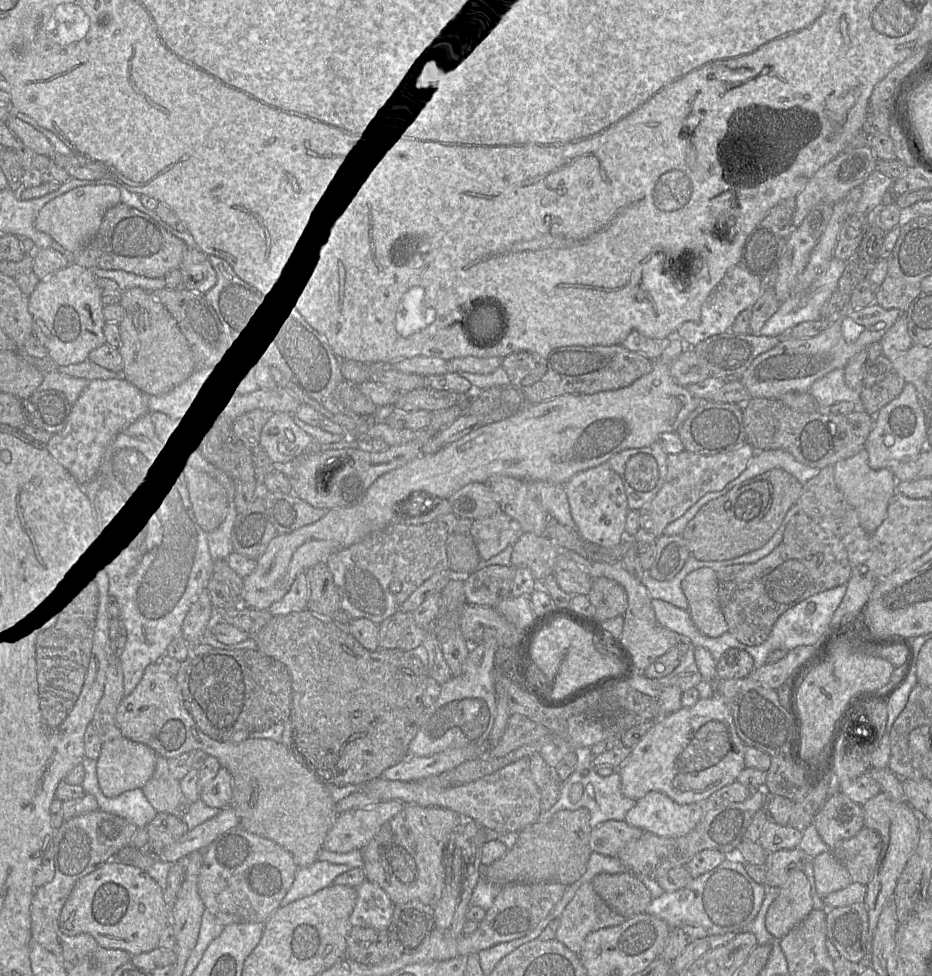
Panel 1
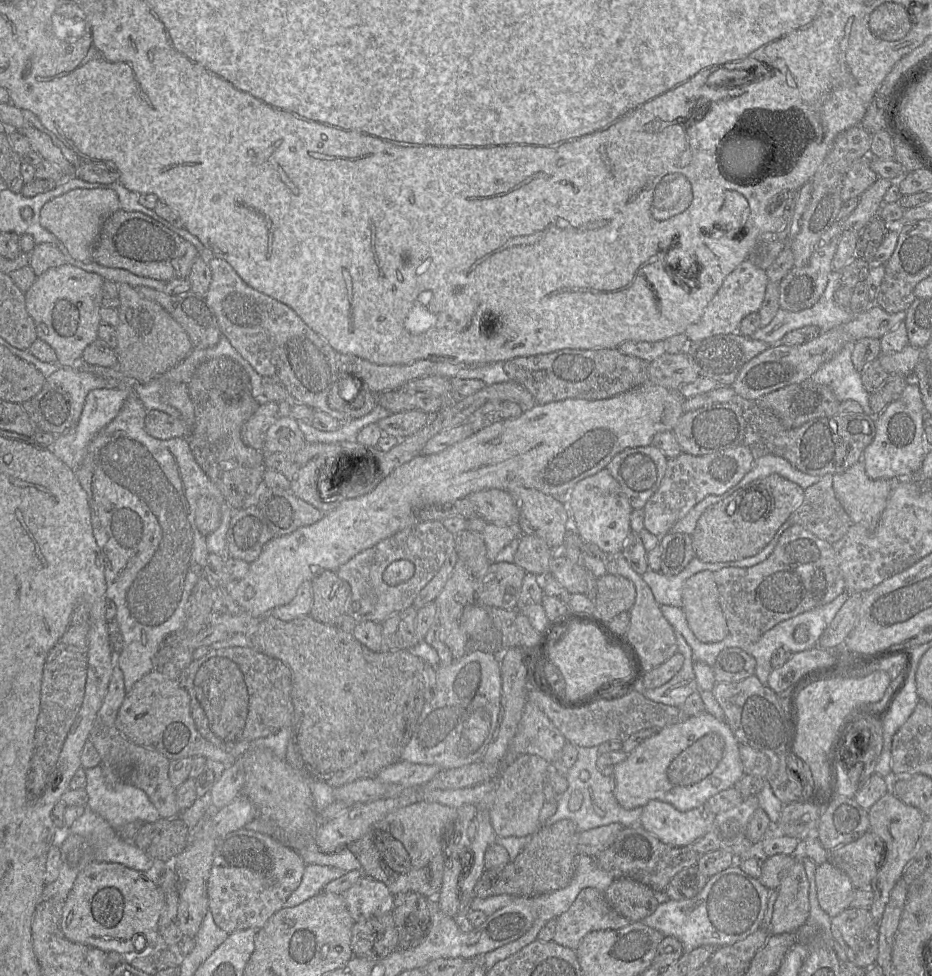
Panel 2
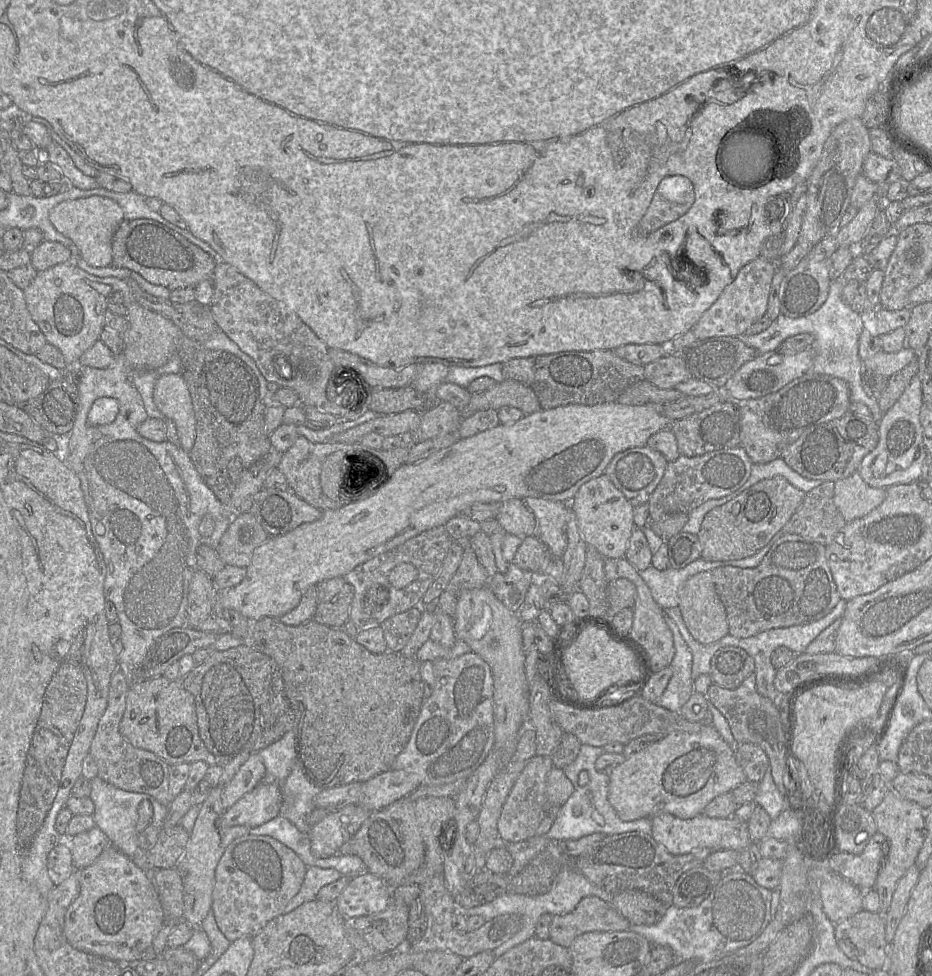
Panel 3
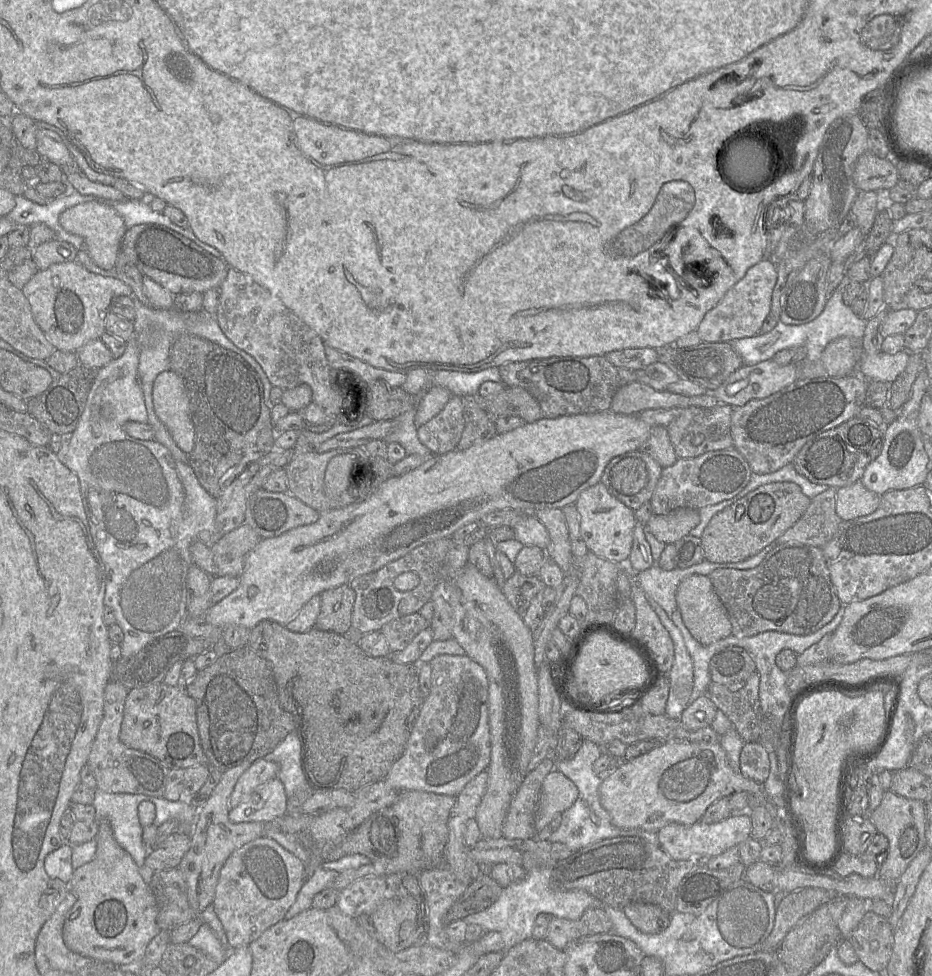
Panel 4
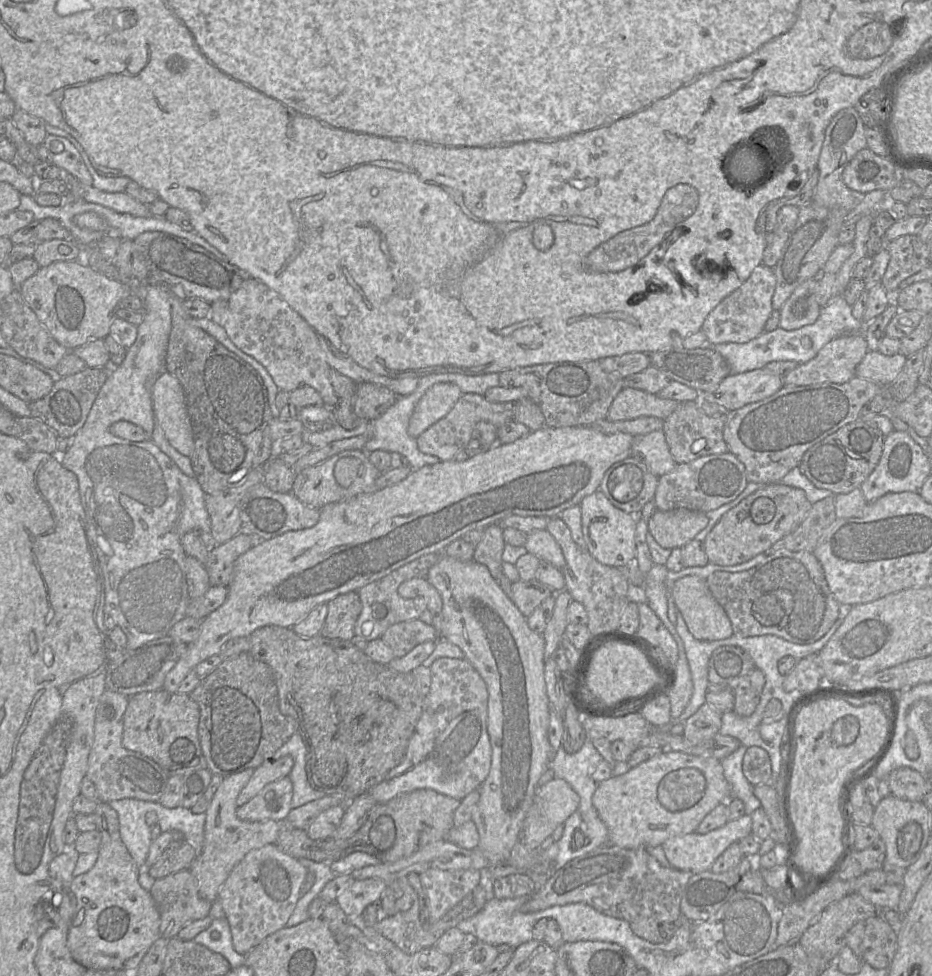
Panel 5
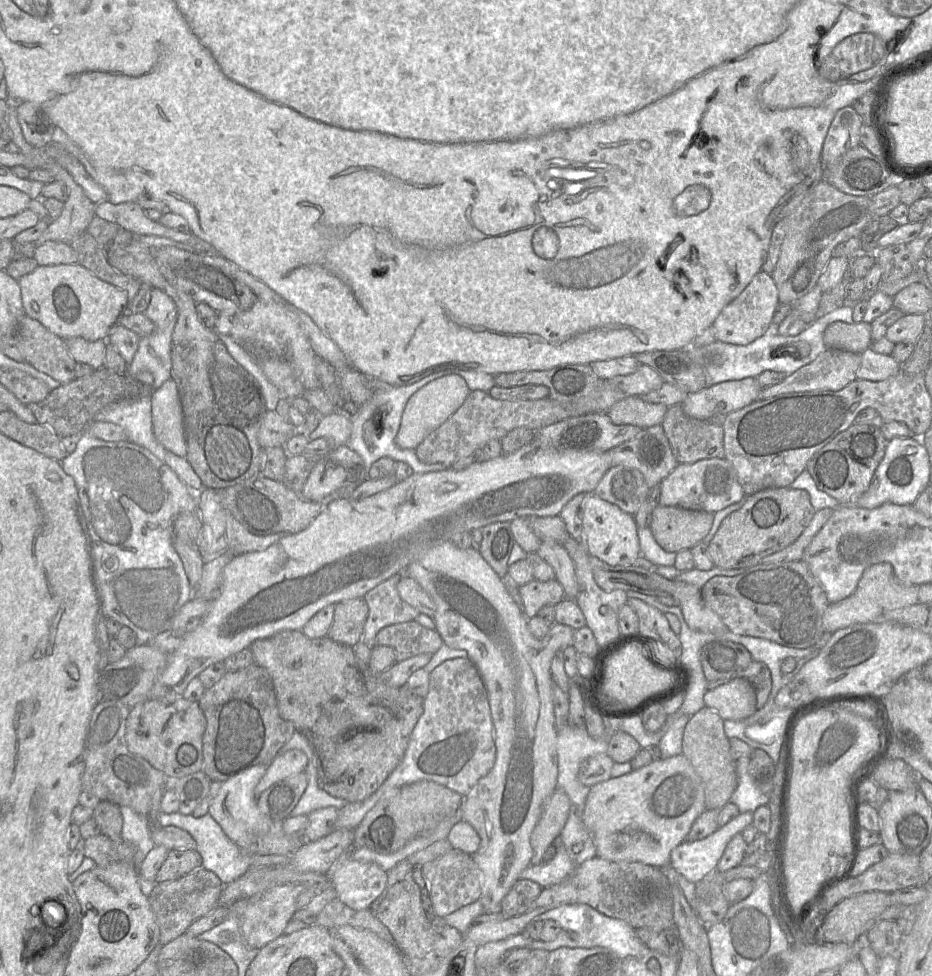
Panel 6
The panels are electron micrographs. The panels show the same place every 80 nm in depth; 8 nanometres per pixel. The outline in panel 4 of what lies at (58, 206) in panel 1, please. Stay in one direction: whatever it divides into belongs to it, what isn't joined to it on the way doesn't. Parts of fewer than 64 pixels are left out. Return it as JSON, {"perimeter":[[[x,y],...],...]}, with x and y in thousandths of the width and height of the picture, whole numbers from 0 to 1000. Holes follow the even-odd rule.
{"perimeter":[[[104,206],[87,208],[68,216],[62,226],[69,236],[89,244],[91,255],[102,272],[112,277],[122,276],[136,235],[132,223],[121,212]]]}

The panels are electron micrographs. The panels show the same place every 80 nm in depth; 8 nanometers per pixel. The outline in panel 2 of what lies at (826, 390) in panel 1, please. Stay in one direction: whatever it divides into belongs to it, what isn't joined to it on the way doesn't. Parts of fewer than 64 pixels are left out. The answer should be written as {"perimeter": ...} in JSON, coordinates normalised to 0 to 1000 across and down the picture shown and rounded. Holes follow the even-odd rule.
{"perimeter":[[[909,351],[892,369],[881,374],[869,388],[892,397],[900,412],[918,411],[926,418],[927,424],[940,426],[932,415],[933,404],[925,393],[924,382],[914,372],[916,351]]]}

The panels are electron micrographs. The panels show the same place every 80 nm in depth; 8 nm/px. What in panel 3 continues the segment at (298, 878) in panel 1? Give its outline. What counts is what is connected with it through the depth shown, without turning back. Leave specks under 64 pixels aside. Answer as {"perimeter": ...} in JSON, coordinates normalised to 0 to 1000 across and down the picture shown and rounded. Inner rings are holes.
{"perimeter":[[[329,888],[321,914],[308,926],[304,936],[311,935],[324,926],[338,922],[345,909],[362,903],[366,899],[367,895],[357,889]]]}

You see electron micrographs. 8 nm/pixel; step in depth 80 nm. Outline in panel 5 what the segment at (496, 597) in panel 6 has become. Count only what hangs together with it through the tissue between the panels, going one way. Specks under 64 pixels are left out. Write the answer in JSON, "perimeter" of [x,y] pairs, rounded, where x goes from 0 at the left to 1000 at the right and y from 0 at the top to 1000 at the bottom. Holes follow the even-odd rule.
{"perimeter":[[[479,569],[460,583],[457,594],[471,607],[475,622],[473,652],[490,661],[523,703],[523,749],[527,762],[527,785],[515,805],[515,819],[505,840],[514,855],[513,870],[527,887],[541,884],[558,861],[561,842],[578,806],[578,798],[590,786],[593,767],[588,757],[590,719],[584,696],[584,655],[567,642],[564,632],[538,605],[518,578],[494,575]]]}

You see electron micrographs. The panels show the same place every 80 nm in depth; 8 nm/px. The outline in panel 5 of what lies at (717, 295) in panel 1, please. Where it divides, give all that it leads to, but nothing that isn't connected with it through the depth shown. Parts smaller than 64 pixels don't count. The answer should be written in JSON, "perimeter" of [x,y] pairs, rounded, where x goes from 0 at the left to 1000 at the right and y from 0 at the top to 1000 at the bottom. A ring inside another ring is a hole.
{"perimeter":[[[815,270],[802,287],[778,304],[758,325],[752,339],[759,345],[758,353],[799,351],[820,340],[820,334],[828,317],[833,284],[828,275]]]}

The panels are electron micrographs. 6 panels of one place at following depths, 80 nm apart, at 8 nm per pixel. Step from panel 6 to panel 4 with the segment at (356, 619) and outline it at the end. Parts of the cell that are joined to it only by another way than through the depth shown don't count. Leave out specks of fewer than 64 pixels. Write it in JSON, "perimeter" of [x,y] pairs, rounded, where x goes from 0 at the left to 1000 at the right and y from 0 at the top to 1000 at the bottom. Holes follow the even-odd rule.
{"perimeter":[[[374,598],[347,606],[343,610],[344,623],[338,642],[370,651],[377,642],[381,607]]]}

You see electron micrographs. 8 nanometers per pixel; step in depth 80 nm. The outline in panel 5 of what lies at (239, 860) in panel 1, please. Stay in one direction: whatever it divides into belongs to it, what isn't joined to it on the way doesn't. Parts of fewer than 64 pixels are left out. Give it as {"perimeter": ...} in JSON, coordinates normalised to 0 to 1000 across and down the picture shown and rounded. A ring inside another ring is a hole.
{"perimeter":[[[296,865],[267,872],[249,890],[237,908],[235,923],[247,950],[249,968],[256,977],[265,976],[285,960],[306,950],[322,920],[329,890]]]}

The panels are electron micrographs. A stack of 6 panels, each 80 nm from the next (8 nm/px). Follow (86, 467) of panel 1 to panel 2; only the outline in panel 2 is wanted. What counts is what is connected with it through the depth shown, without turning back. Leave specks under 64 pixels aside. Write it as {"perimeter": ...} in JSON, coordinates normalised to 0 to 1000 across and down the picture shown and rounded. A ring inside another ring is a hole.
{"perimeter":[[[132,398],[98,400],[91,410],[85,432],[59,449],[56,463],[80,483],[87,475],[93,457],[101,447],[120,432],[135,407]]]}

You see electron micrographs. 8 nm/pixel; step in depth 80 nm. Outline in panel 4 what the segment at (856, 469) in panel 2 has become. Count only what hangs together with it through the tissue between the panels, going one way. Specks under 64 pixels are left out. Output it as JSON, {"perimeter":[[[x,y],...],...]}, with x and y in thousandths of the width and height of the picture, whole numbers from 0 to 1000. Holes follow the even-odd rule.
{"perimeter":[[[923,491],[897,501],[897,527],[905,534],[930,529],[942,520],[944,512],[945,507],[931,502]]]}

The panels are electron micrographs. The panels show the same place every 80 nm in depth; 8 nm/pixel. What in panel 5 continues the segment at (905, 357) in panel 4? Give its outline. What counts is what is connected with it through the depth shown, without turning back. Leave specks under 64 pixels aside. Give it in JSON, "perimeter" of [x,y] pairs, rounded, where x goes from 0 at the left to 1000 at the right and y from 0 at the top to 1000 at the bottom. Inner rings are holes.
{"perimeter":[[[931,359],[918,376],[917,385],[953,395],[962,387],[972,369],[973,366],[966,361],[951,365],[943,360]]]}

